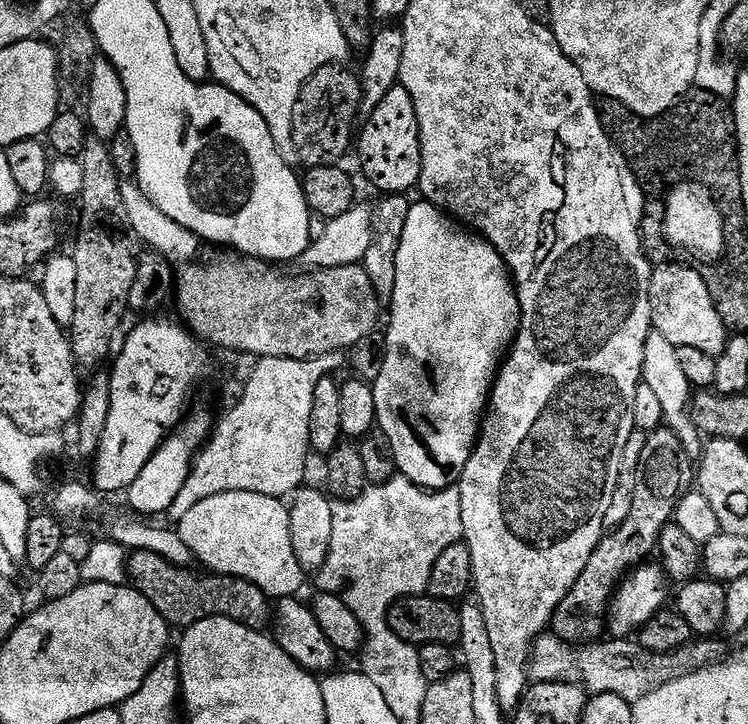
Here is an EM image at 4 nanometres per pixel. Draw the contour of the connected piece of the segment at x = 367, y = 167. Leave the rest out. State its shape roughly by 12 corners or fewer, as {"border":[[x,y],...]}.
{"border":[[392,88],[358,132],[380,194],[419,185],[414,98]]}

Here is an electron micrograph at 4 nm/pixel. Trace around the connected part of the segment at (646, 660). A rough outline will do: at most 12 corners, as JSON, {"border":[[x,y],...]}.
{"border":[[545,630],[529,675],[633,702],[725,659],[720,638],[651,652]]}

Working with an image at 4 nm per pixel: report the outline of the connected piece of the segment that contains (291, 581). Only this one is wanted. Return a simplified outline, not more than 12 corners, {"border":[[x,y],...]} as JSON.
{"border":[[202,498],[178,521],[209,573],[295,597],[306,574],[289,505]]}

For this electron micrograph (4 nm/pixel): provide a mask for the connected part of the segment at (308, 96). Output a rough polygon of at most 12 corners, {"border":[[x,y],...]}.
{"border":[[339,63],[319,68],[294,106],[305,169],[353,147],[364,91]]}

